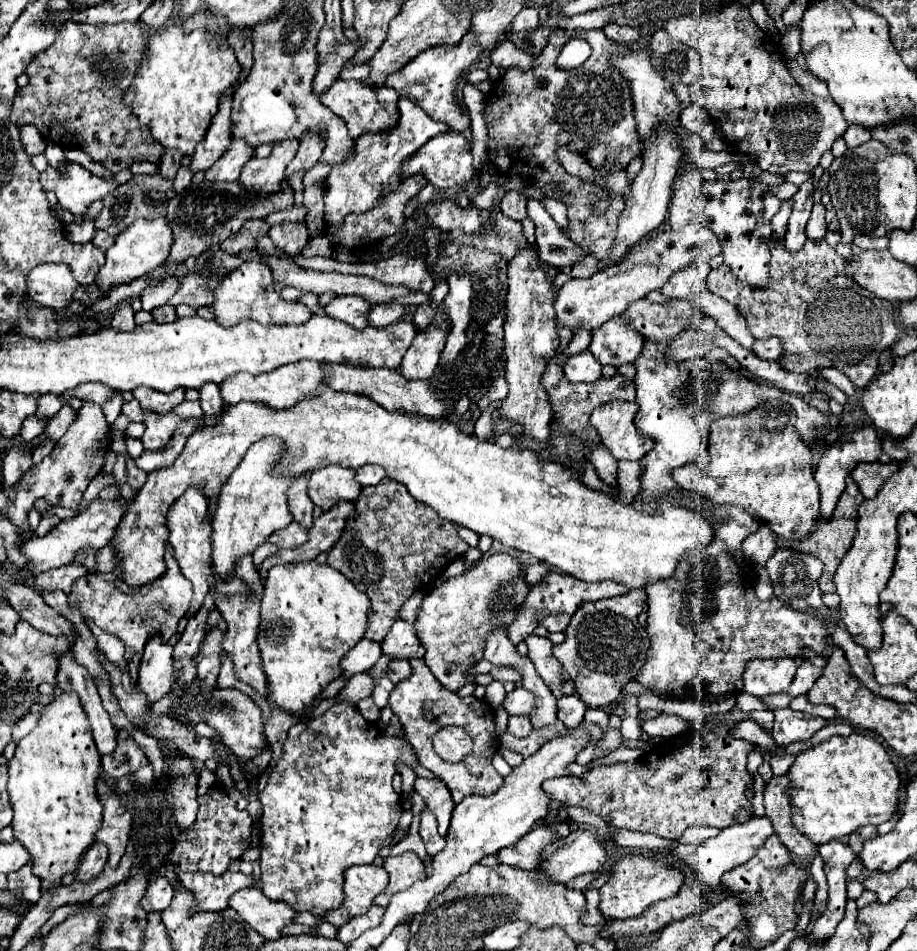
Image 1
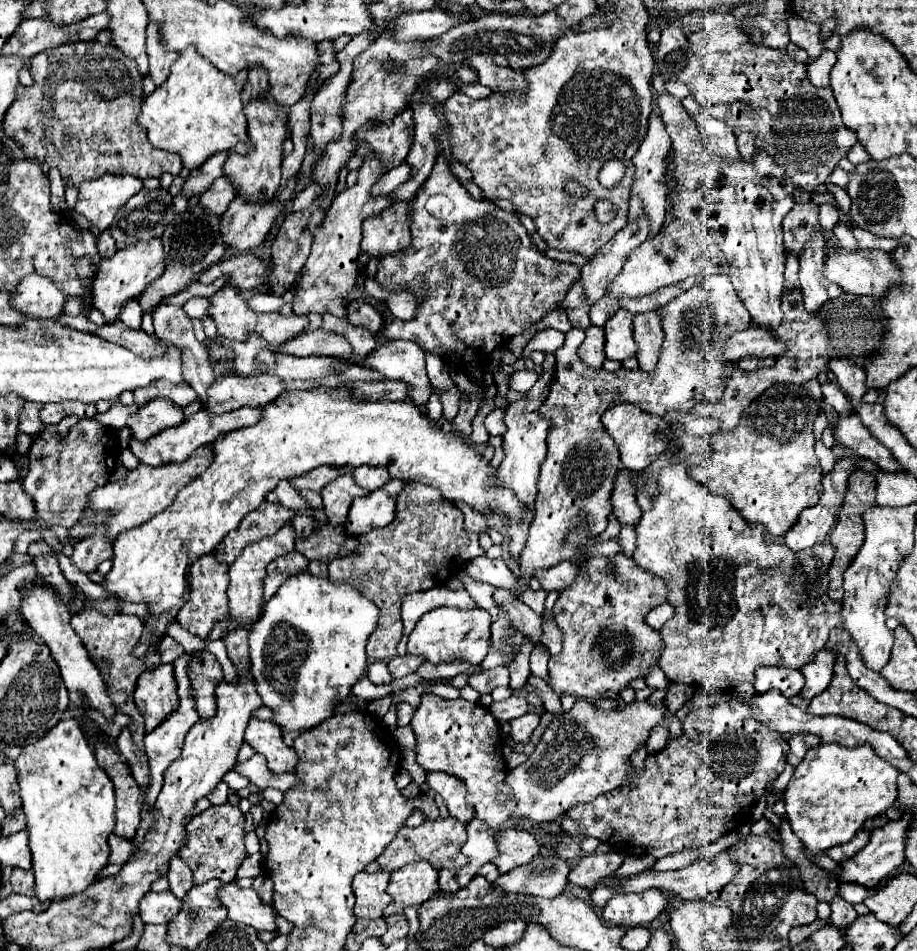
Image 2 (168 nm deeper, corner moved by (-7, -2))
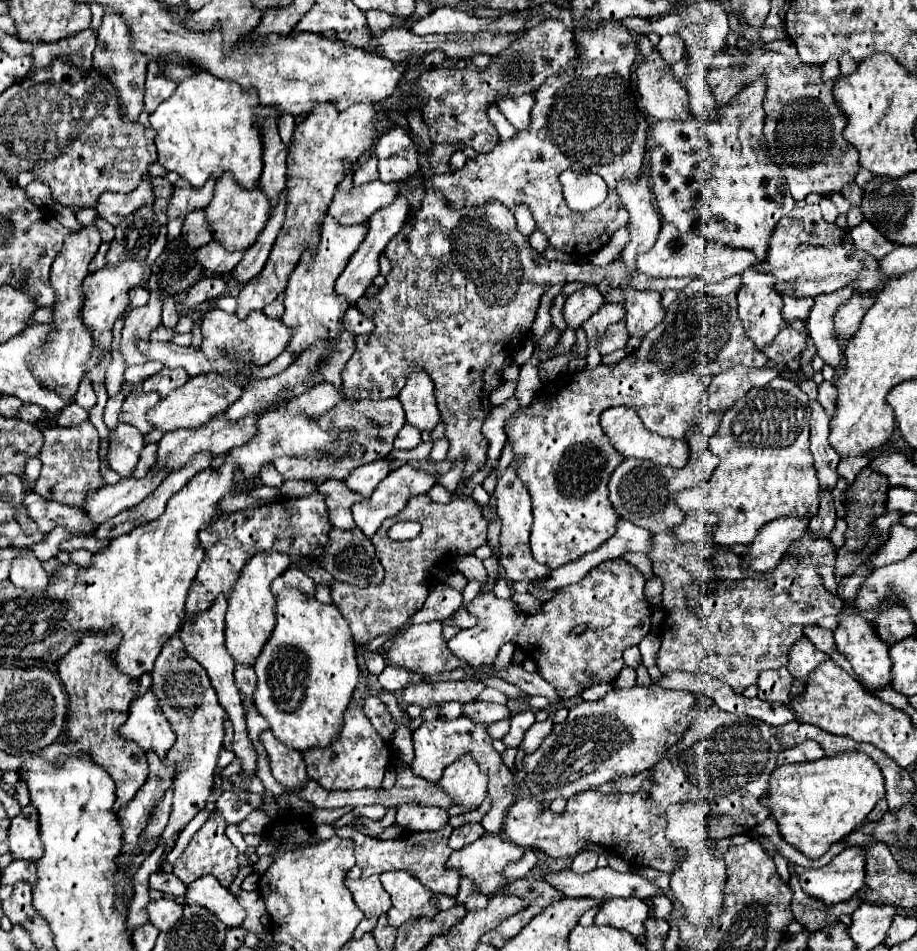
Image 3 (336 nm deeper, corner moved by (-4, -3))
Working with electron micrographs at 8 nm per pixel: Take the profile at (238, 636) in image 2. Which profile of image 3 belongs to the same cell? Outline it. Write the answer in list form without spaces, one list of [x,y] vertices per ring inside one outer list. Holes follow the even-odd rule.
[[[236,664],[236,686],[240,688],[240,692],[254,700],[254,690],[256,690],[256,674],[254,674],[254,668],[252,666],[240,666]]]

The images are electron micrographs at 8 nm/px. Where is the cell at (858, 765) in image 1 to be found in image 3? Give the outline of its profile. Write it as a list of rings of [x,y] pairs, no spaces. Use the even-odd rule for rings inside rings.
[[[844,752],[816,762],[778,766],[770,774],[768,794],[762,798],[762,806],[778,822],[780,836],[786,844],[806,858],[818,860],[834,842],[846,838],[866,820],[876,802],[884,798],[884,792],[880,768],[866,754]]]

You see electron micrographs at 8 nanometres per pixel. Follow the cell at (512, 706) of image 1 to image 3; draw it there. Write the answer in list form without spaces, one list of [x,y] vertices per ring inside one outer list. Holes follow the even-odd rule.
[[[468,702],[462,708],[462,714],[466,718],[472,718],[472,722],[482,722],[482,724],[492,724],[498,720],[504,720],[510,716],[510,708],[502,704],[490,704],[490,702]]]

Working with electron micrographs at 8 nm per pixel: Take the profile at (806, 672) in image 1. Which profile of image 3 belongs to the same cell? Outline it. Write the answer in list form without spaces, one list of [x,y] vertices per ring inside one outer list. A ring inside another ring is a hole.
[[[806,636],[800,638],[792,650],[788,652],[788,670],[794,678],[806,682],[808,674],[822,662],[826,662],[828,656],[824,652],[820,652]]]

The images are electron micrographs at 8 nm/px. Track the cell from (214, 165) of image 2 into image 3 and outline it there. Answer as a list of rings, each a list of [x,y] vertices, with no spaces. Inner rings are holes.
[[[178,178],[178,182],[174,184],[174,192],[166,214],[168,218],[184,218],[192,210],[206,208],[212,200],[212,194],[214,194],[214,178],[210,178],[200,190],[192,188],[186,180]]]

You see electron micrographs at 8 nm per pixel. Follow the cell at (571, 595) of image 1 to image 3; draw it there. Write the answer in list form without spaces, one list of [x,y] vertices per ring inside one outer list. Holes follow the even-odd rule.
[[[510,464],[510,468],[506,470],[506,474],[498,480],[496,486],[496,506],[498,506],[498,514],[502,518],[502,534],[500,534],[500,564],[504,568],[504,574],[508,580],[536,580],[536,578],[548,578],[550,568],[538,564],[532,558],[530,552],[530,526],[532,526],[532,510],[530,510],[530,494],[526,490],[526,486],[518,480],[516,476],[516,464]]]

